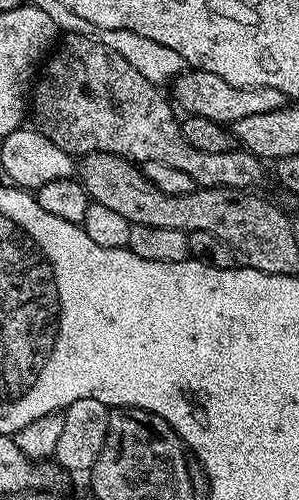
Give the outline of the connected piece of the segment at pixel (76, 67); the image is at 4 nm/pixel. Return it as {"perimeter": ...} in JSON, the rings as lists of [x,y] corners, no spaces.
{"perimeter":[[[69,32],[50,53],[34,85],[33,124],[45,138],[55,142],[61,150],[70,152],[75,158],[82,158],[91,152],[104,152],[120,156],[138,166],[145,162],[165,162],[165,166],[174,166],[184,174],[189,174],[189,178],[193,178],[193,182],[200,188],[251,190],[254,189],[251,188],[254,184],[262,182],[265,164],[252,152],[236,150],[225,154],[209,154],[205,150],[197,150],[197,146],[189,146],[189,142],[183,137],[183,129],[177,116],[175,120],[176,109],[168,97],[168,101],[163,97],[163,92],[160,85],[137,74],[137,70],[133,70],[133,66],[129,66],[129,62],[125,62],[121,54],[113,54],[113,50],[106,48],[94,35]]]}

